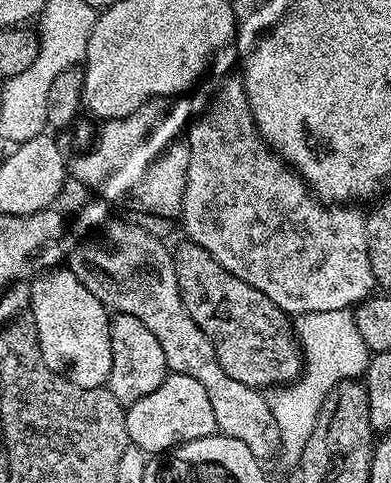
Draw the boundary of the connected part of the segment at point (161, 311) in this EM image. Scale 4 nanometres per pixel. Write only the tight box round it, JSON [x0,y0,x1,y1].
[142,296,280,460]

